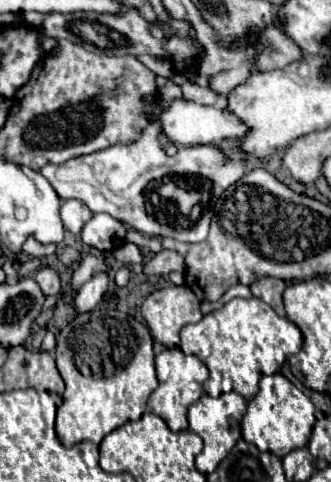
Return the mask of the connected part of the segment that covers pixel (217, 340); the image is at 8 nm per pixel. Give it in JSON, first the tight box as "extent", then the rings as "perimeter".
{"extent":[179,298,303,400],"perimeter":[[[233,298],[199,322],[187,324],[181,330],[179,348],[183,354],[197,356],[207,366],[209,378],[203,384],[206,394],[216,398],[235,391],[251,400],[259,390],[259,378],[279,372],[281,364],[301,350],[301,344],[303,334],[299,328],[291,320],[277,316],[269,304],[259,298]]]}

